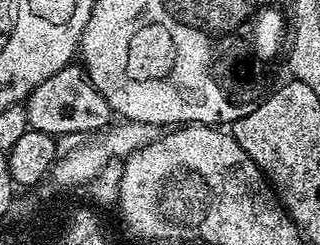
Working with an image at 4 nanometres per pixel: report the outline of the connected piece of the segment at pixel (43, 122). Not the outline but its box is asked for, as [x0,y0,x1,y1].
[25,62,113,138]

